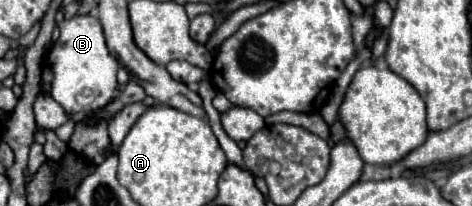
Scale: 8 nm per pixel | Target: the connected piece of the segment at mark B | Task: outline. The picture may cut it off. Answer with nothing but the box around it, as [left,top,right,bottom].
[42,16,118,112]

